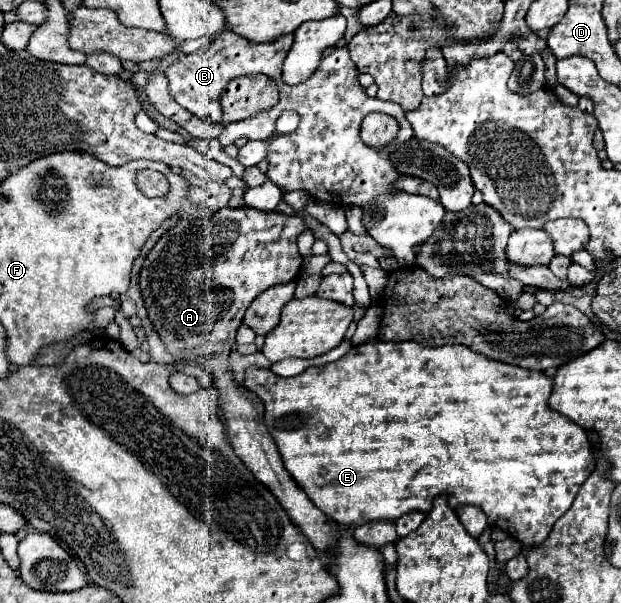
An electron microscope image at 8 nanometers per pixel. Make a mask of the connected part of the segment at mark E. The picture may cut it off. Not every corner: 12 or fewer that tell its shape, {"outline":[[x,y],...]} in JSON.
{"outline":[[373,338],[247,366],[343,526],[479,506],[541,544],[591,474],[551,378]]}

